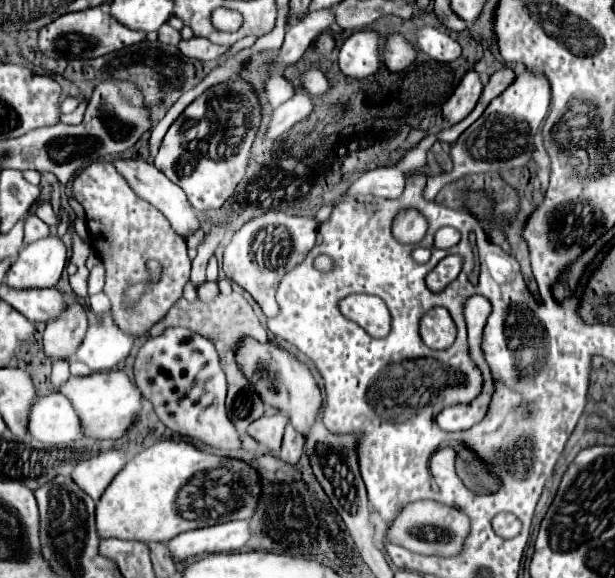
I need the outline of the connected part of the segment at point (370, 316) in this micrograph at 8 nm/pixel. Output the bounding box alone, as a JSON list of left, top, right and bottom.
[340,295,390,337]

